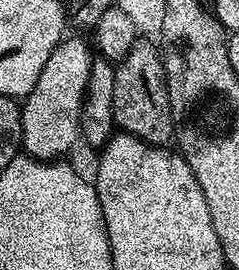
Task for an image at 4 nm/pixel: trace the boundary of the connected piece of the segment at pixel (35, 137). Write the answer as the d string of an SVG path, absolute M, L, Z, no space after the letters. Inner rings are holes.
M67 34L52 49L44 70L40 72L40 81L24 96L22 112L21 150L33 159L58 161L77 144L80 139L78 126L82 103L86 99L86 86L90 70L96 61L91 44L78 35Z

